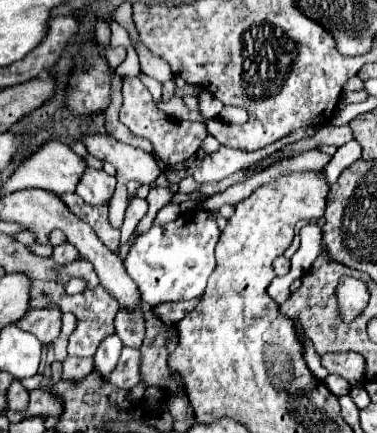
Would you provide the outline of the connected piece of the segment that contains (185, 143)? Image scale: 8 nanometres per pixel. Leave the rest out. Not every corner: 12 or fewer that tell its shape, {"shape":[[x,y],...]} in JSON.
{"shape":[[124,78],[120,122],[166,166],[194,156],[199,122],[160,112],[138,78]]}

